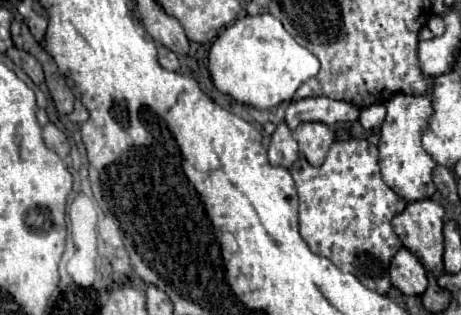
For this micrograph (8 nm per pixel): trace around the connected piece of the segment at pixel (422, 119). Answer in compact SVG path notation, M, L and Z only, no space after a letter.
M432 86L428 88L428 92L420 96L408 96L408 94L392 96L392 100L386 102L386 110L388 114L380 128L380 144L378 144L382 178L392 190L396 190L408 202L430 198L436 192L436 186L432 180L432 170L436 162L424 150L422 134L426 132L428 120L432 116Z

